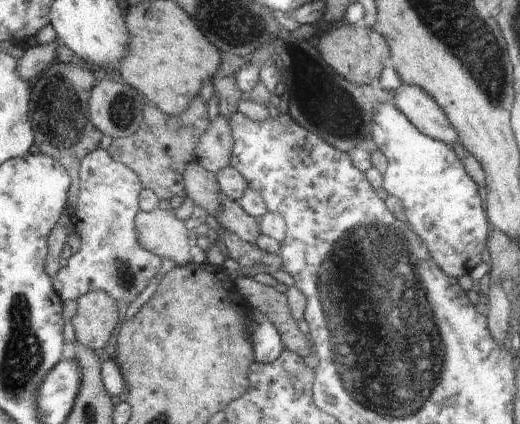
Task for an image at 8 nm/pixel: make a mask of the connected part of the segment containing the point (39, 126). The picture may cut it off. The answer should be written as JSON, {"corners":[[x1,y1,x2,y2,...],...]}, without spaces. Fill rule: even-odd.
{"corners":[[55,60,29,82,29,119,34,132,34,145,41,153,61,162,62,166,68,170,72,177,69,200,75,203,79,192,77,178,80,160,90,151,99,148,98,144,104,135,90,122,88,101,90,91,98,81,94,79,93,71,88,68,80,68,76,64]]}

